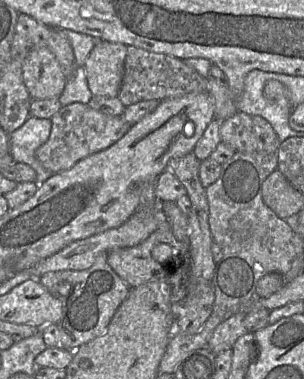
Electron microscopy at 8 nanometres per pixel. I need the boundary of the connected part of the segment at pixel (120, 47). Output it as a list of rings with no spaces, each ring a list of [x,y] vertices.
[[[101,40],[93,47],[82,67],[94,96],[118,96],[126,55],[127,46],[121,43]]]

